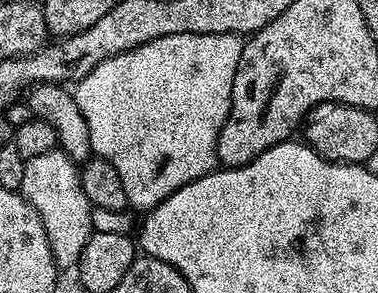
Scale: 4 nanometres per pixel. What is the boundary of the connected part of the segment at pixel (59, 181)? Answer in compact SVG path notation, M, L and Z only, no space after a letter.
M57 148L50 152L42 152L42 156L34 156L24 163L22 184L19 193L23 194L28 205L38 212L42 220L42 228L46 228L46 240L50 240L52 261L57 267L79 267L82 248L86 248L86 240L93 234L92 205L82 192L80 170L70 155Z

